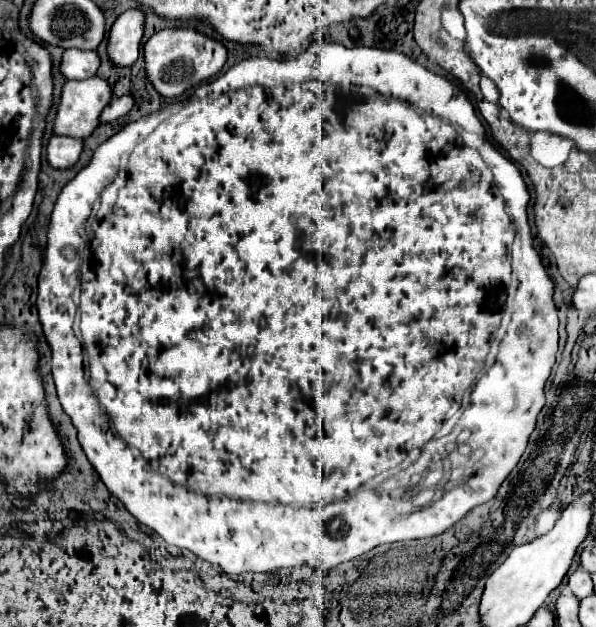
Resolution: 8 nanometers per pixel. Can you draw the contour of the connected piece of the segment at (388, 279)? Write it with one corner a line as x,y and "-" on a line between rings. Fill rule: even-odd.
321,29
315,32
311,38
307,39
307,47
301,53
290,53
290,56
289,54
271,52
267,47
257,45
257,56
250,56
242,60
237,65
233,65
221,77
209,81
207,85
200,85
189,99
166,105
159,111
147,115
147,117
141,117
139,121
125,125
119,133
115,133
105,143
101,143
99,149
93,153
91,163
85,169
81,169
77,173
77,177
73,181
69,181
59,193
59,199
55,203
55,209
51,213
51,221
49,221
49,227
47,227
47,247
45,247
45,253
43,253
43,267
41,267
41,273
39,273
39,279
37,279
37,311
39,311
43,335
49,341
49,347
51,347
51,371
53,371
53,381
55,381
55,387
57,387
57,397
63,405
63,411
69,415
73,427
77,429
77,439
79,439
79,443
81,443
81,447
93,469
99,473
101,481
105,483
107,491
113,497
117,497
123,503
123,507
139,523
143,523
145,527
155,531
169,545
189,549
191,553
195,553
203,561
219,565
229,575
269,573
269,571
275,571
275,569
285,569
285,567
293,569
293,567
303,567
303,565
309,565
309,567
315,567
315,569
321,569
321,571
329,571
329,569
337,567
339,563
351,561
351,559
367,553
369,547
373,549
377,545
441,535
449,527
459,523
473,507
491,501
497,495
501,483
507,479
507,475
519,463
519,459
521,459
521,455
527,447
529,435
535,429
537,417
539,417
541,409
545,407
545,381
549,379
551,369
555,365
555,355
557,355
557,345
559,345
559,319
557,319
557,307
555,307
555,301
553,301
553,281
549,279
545,267
541,265
541,257
533,247
531,227
529,227
529,217
527,217
527,203
531,199
529,191
527,191
527,185
525,185
517,165
513,161
509,161
507,157
503,157
487,141
485,129
483,129
481,121
477,119
475,109
469,103
469,99
465,97
465,93
461,89
457,89
449,79
425,69
423,65
415,63
413,59
405,57
399,51
385,51
385,49
375,49
375,47
362,45
346,47
335,43
335,41
324,41
324,35
329,29
-
493,175
495,175
497,185
493,183
-
505,286
508,296
505,307
501,310
499,297
501,297
501,293
505,293
505,289
503,289
-
78,298
81,312
81,341
84,349
87,349
87,355
89,355
89,383
83,377
81,343
73,335
73,317
76,316
78,311
-
97,399
101,401
105,411
101,409
-
463,435
465,445
448,445
455,444
454,442
462,438

